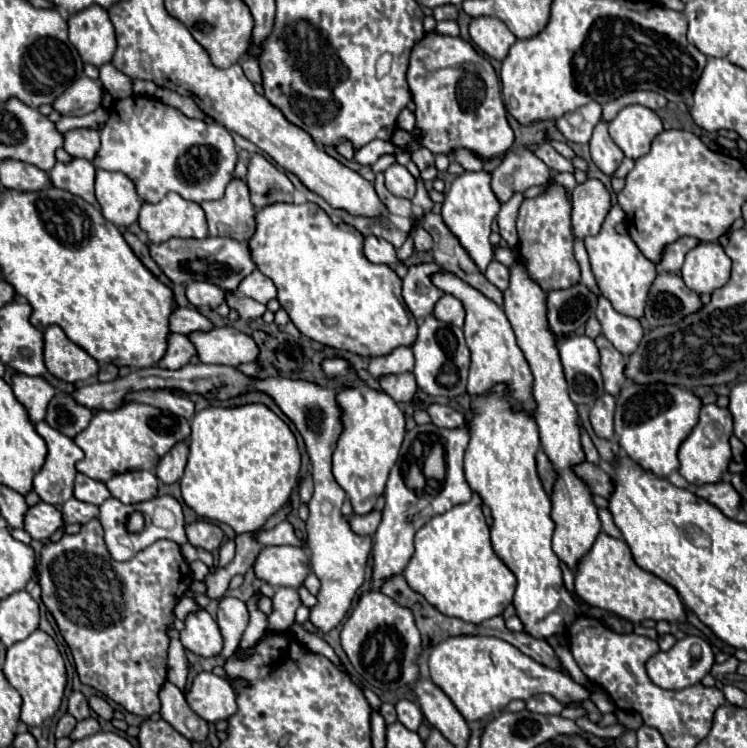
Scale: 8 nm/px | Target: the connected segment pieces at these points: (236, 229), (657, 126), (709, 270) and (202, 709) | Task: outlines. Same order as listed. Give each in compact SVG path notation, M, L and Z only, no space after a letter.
M234 177L222 199L204 201L200 207L206 213L210 235L228 235L248 241L256 231L256 209L250 201L250 191L244 179Z
M628 105L608 123L608 133L626 157L638 159L648 153L652 139L662 131L660 117L642 105Z
M700 243L688 251L682 279L694 293L714 293L730 279L730 259L718 243Z
M198 673L186 701L204 721L216 723L236 713L236 691L232 683L214 673Z

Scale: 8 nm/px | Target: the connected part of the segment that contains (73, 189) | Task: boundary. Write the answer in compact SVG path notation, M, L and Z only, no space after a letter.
M72 159L72 163L68 165L56 163L56 167L50 173L54 187L78 195L90 205L100 209L94 195L94 177L96 177L96 167L86 159Z

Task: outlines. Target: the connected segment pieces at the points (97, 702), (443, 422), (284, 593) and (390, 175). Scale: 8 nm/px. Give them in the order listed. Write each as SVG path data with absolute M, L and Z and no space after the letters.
M90 697L88 699L88 703L90 703L90 709L96 713L96 715L100 715L102 719L112 719L112 707L108 705L108 701L106 699L102 699L102 697Z
M428 405L428 415L432 417L432 423L436 427L446 427L446 429L458 429L464 425L464 413L448 407L448 405Z
M280 587L280 589L276 589L272 605L274 605L274 611L268 617L268 629L270 631L286 631L294 623L294 613L302 603L300 603L296 589Z
M392 163L384 171L384 181L386 181L386 189L396 197L412 199L416 193L416 179L408 173L408 169L404 165Z

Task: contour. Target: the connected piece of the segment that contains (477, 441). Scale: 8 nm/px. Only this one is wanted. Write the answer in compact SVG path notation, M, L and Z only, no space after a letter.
M496 385L486 397L474 397L472 409L476 415L470 421L470 445L464 457L466 481L492 511L492 549L518 581L512 603L516 617L524 625L524 633L534 639L548 639L570 627L582 611L566 591L560 559L552 551L552 533L556 527L550 517L552 501L536 473L536 451L540 449L538 427L524 411L510 411L504 385Z

